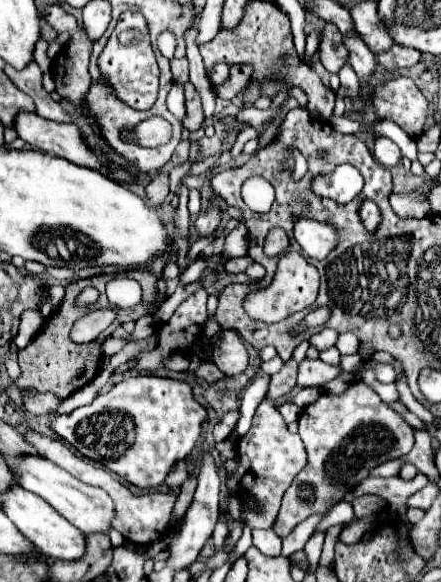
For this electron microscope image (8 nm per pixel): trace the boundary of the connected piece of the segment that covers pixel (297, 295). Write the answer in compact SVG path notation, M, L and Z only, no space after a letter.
M288 251L280 257L278 261L278 269L276 275L272 279L272 283L266 289L256 289L250 291L242 303L244 311L248 313L248 317L262 321L262 323L278 323L286 317L290 317L296 311L302 311L306 307L310 307L316 297L318 297L318 287L320 287L320 275L318 269L300 253L296 251Z

